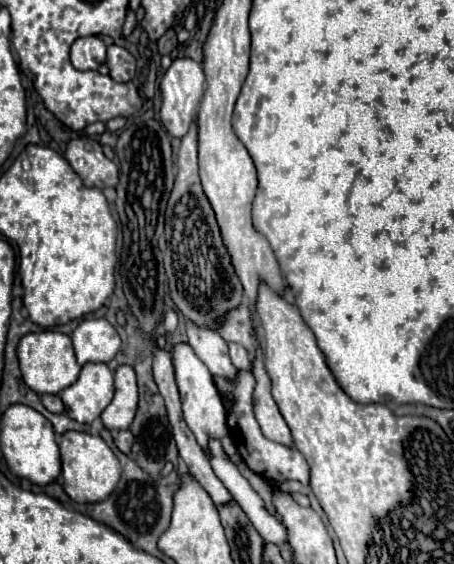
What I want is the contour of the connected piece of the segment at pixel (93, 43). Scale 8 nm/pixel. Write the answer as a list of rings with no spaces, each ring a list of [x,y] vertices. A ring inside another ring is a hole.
[[[79,37],[71,45],[71,63],[79,71],[97,69],[105,61],[105,43],[99,37]]]

